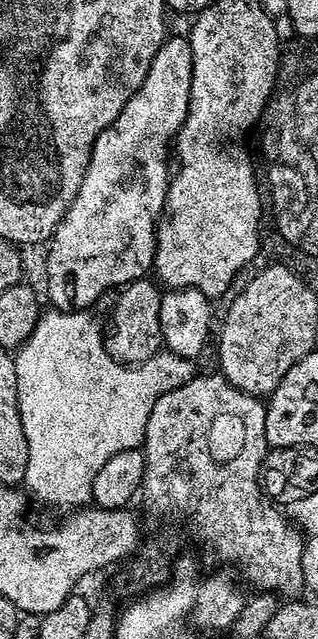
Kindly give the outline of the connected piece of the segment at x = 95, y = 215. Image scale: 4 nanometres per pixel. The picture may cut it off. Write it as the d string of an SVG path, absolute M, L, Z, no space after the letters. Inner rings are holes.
M157 61L150 65L150 73L146 73L146 79L142 81L142 85L138 89L138 93L134 93L134 97L130 97L130 101L126 101L126 105L122 109L122 113L118 113L118 117L111 123L109 127L106 129L102 129L102 133L98 133L98 137L94 141L94 145L92 146L92 156L90 157L90 161L88 162L88 168L86 169L86 173L82 177L82 185L78 189L78 197L74 197L74 201L70 205L70 209L66 209L66 217L62 217L62 221L56 227L55 233L52 234L50 242L47 244L46 250L48 250L48 271L52 276L48 279L48 299L53 308L59 309L61 311L82 311L88 308L91 308L91 303L95 301L96 295L100 295L103 293L107 287L116 287L115 289L123 289L128 286L129 283L134 282L136 279L145 278L153 270L154 264L156 262L156 228L159 224L160 217L164 213L164 202L168 199L168 185L170 182L170 167L168 171L168 151L170 155L170 148L174 143L174 136L177 131L180 130L180 127L184 123L184 118L188 115L188 102L190 101L190 81L192 80L192 65L191 62L184 61L184 63L163 63L163 61ZM96 239L108 239L108 259L99 259L100 251L95 247Z

